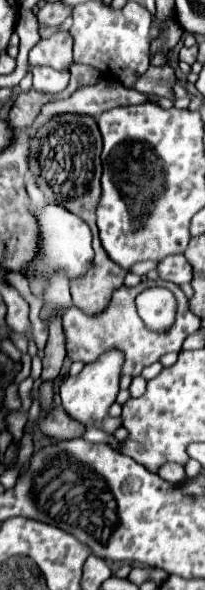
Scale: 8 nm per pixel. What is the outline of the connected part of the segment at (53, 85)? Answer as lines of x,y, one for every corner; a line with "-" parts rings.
35,66
33,72
33,88
45,94
57,94
69,84
69,70
51,70
49,66

